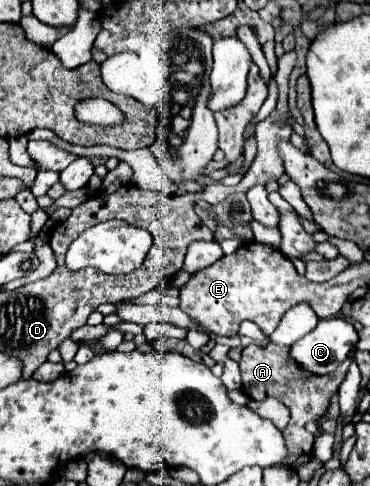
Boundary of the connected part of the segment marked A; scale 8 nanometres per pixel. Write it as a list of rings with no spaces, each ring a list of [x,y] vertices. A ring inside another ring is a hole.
[[[268,343],[266,347],[248,345],[242,351],[242,359],[238,365],[240,365],[240,373],[242,373],[244,393],[250,399],[274,397],[280,403],[284,403],[292,413],[288,427],[282,431],[284,439],[286,439],[286,447],[288,447],[288,459],[286,459],[286,463],[282,463],[282,467],[298,469],[304,461],[308,461],[312,457],[314,435],[308,433],[304,429],[304,425],[308,421],[318,421],[320,417],[326,415],[326,411],[330,407],[330,399],[336,395],[340,383],[344,381],[344,375],[346,375],[351,362],[352,360],[348,357],[331,374],[324,375],[324,377],[314,377],[314,375],[308,375],[304,369],[300,369],[290,359],[286,345],[276,345],[276,343]]]

